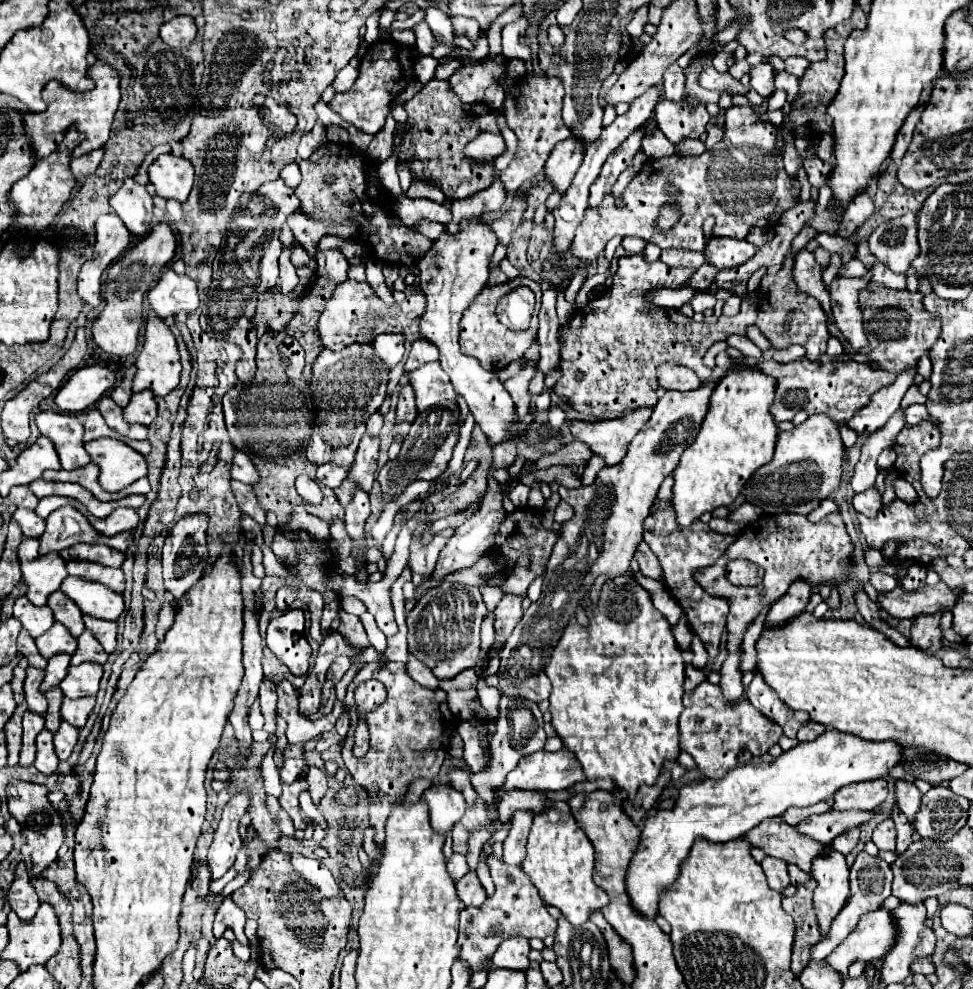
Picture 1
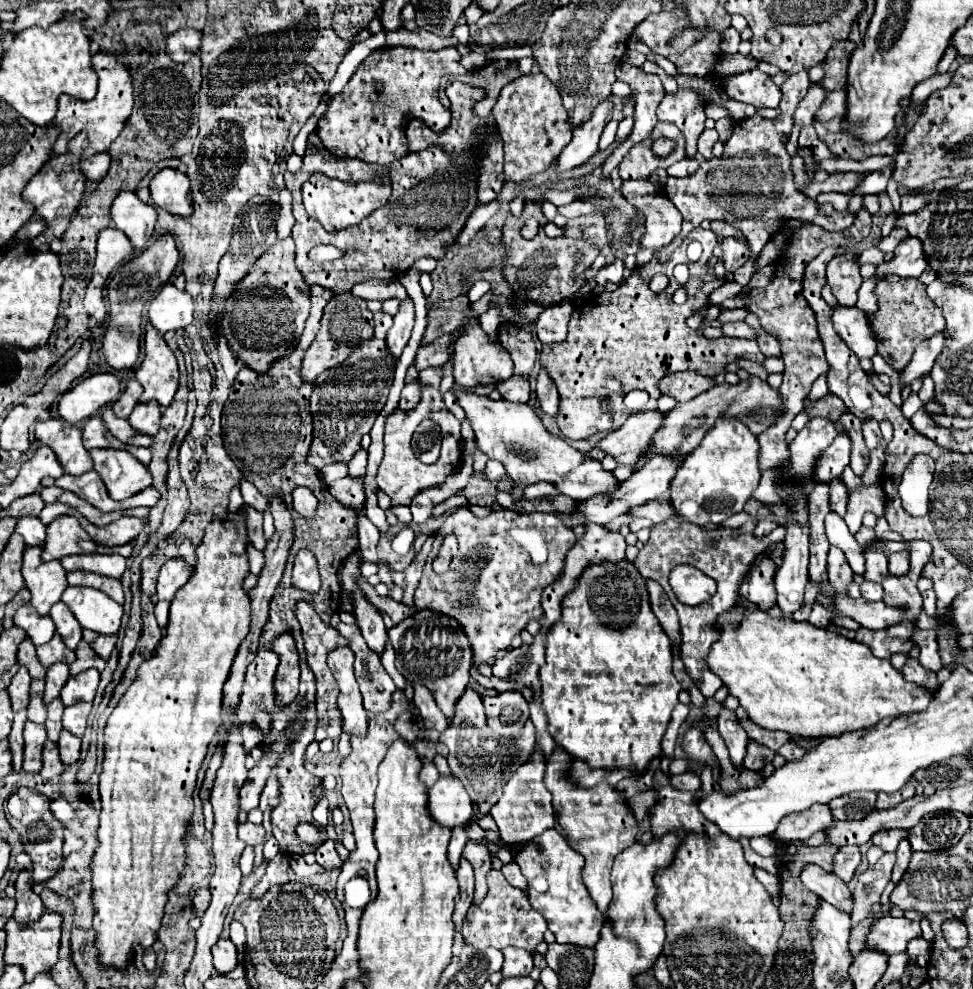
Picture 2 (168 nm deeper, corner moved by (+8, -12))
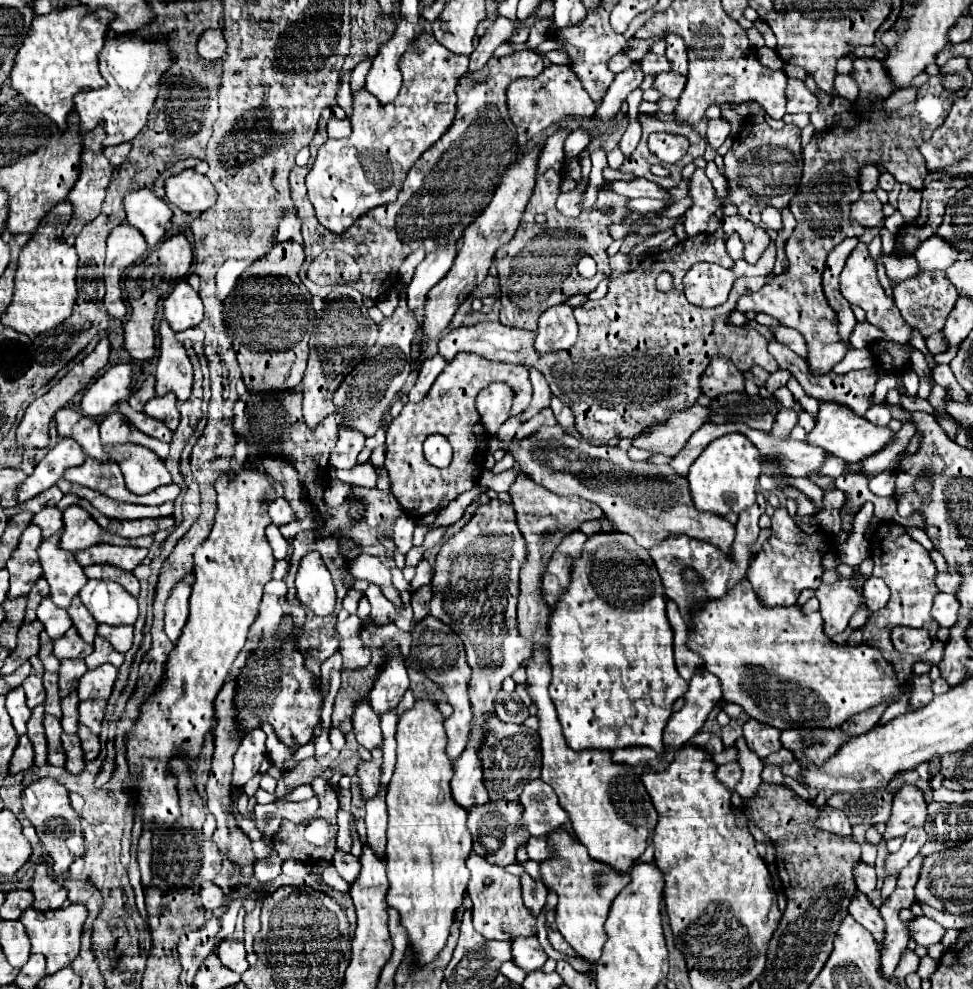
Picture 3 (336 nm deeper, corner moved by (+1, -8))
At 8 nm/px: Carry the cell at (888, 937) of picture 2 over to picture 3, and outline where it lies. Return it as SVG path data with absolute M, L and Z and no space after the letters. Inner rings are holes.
M918 916L912 922L908 922L910 928L910 936L916 940L916 944L922 946L932 946L938 944L942 940L942 936L946 934L946 928L942 928L938 922L926 918L926 916Z

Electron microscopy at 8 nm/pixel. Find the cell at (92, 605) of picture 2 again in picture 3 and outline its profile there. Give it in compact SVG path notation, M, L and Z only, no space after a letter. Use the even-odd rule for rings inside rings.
M88 580L78 596L100 624L134 624L138 618L136 598L116 582Z

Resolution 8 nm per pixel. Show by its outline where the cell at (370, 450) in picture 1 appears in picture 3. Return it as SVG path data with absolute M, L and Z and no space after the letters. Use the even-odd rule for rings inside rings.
M334 480L334 482L324 490L322 498L324 498L324 502L326 502L328 506L338 508L338 506L342 506L344 496L348 494L348 490L350 490L350 484L344 484L344 482L336 482L336 480Z

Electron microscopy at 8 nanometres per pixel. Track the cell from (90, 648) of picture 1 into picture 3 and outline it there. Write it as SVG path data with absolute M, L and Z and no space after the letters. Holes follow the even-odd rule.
M98 636L98 638L94 640L94 652L86 658L86 664L88 664L88 670L94 670L94 668L98 668L98 666L104 664L104 662L110 662L110 664L114 664L116 668L120 668L122 662L124 662L124 656L122 656L120 652L116 652L106 638Z

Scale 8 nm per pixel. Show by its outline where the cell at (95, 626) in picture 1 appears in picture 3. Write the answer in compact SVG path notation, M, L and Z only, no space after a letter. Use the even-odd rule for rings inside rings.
M100 624L98 626L98 634L104 636L106 640L110 640L110 644L118 650L118 652L128 652L132 648L132 636L134 636L134 626L108 626L108 624Z

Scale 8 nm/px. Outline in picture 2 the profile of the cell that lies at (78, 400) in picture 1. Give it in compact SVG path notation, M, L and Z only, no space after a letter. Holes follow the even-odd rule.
M93 374L77 382L71 390L61 394L57 404L57 414L69 424L81 424L103 410L103 406L113 404L119 398L121 384L113 374Z

